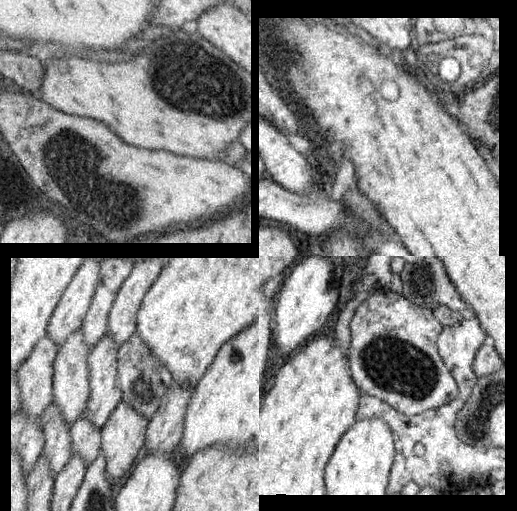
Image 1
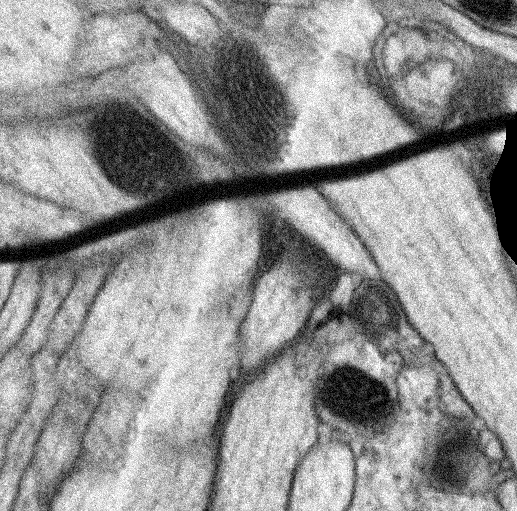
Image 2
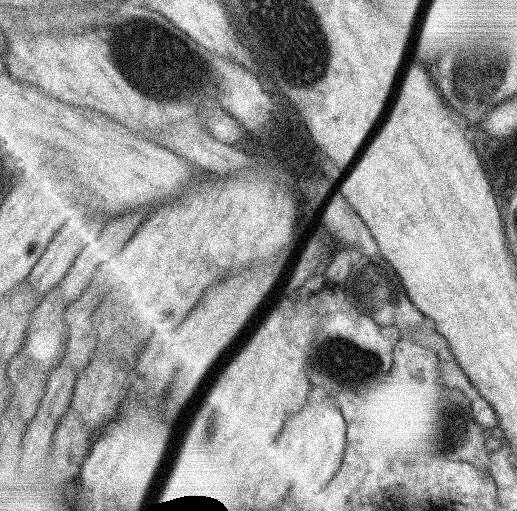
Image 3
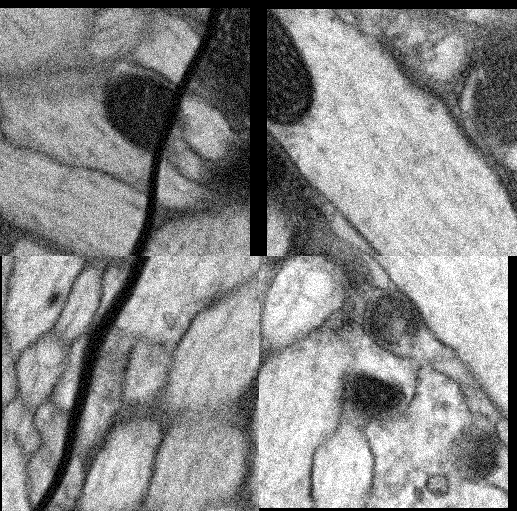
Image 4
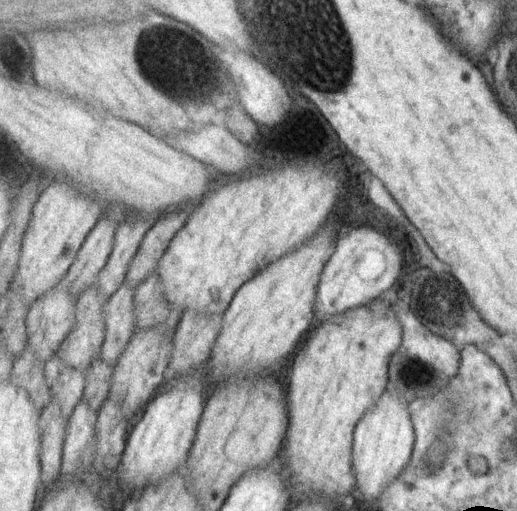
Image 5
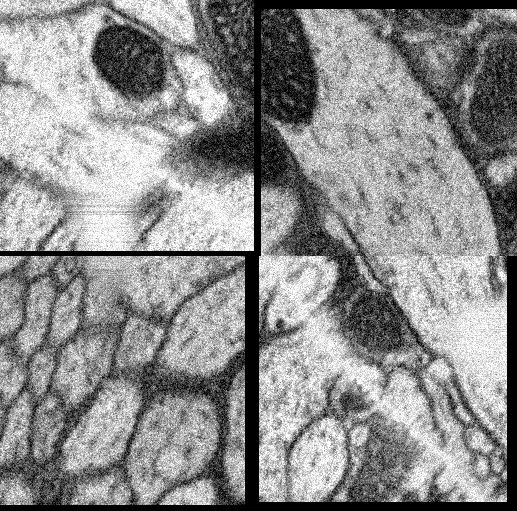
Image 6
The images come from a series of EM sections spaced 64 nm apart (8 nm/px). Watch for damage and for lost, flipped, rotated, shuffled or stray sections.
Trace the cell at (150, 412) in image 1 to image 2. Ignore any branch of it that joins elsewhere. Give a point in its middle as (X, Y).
(79, 390)

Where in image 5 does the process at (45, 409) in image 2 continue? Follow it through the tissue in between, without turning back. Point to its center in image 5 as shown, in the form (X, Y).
(121, 311)

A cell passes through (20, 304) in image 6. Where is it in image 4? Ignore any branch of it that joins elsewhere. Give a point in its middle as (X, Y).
(40, 369)

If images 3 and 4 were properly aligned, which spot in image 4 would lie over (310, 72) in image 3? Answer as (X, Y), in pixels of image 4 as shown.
(293, 106)

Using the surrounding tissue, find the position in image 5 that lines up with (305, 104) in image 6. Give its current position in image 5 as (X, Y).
(341, 75)

